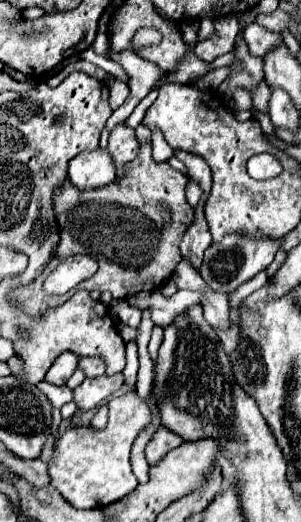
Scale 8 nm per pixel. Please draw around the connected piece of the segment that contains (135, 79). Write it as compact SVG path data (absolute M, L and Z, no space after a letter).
M109 47L107 57L111 61L119 63L121 69L129 75L129 89L131 89L131 95L125 99L125 103L117 111L113 111L113 115L107 119L107 129L111 131L115 125L123 123L133 113L133 109L139 105L139 101L149 93L153 83L165 75L165 71L159 71L159 67L155 67L153 63L147 63L131 49L117 53L117 51L111 51L111 47Z

